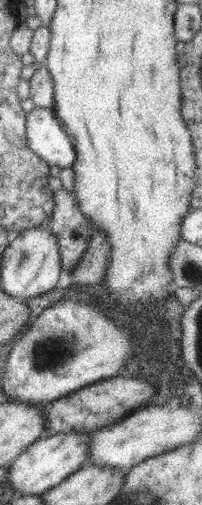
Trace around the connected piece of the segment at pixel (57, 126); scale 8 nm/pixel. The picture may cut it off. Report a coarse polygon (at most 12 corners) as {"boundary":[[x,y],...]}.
{"boundary":[[52,108],[27,112],[29,150],[47,166],[73,165],[75,151]]}

